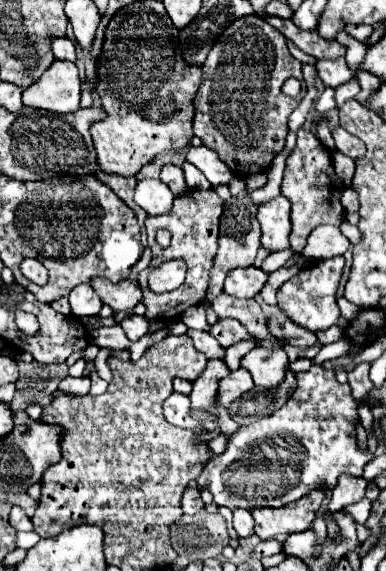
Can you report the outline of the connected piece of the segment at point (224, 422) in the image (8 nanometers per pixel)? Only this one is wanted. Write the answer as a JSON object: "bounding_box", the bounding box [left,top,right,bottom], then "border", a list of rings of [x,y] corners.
{"bounding_box":[214,410,240,434],"border":[[[214,410],[214,414],[218,414],[220,416],[220,430],[224,432],[224,434],[232,434],[232,432],[236,432],[240,426],[234,422],[234,420],[230,420],[230,416],[226,416],[226,412],[218,412],[218,410]]]}

